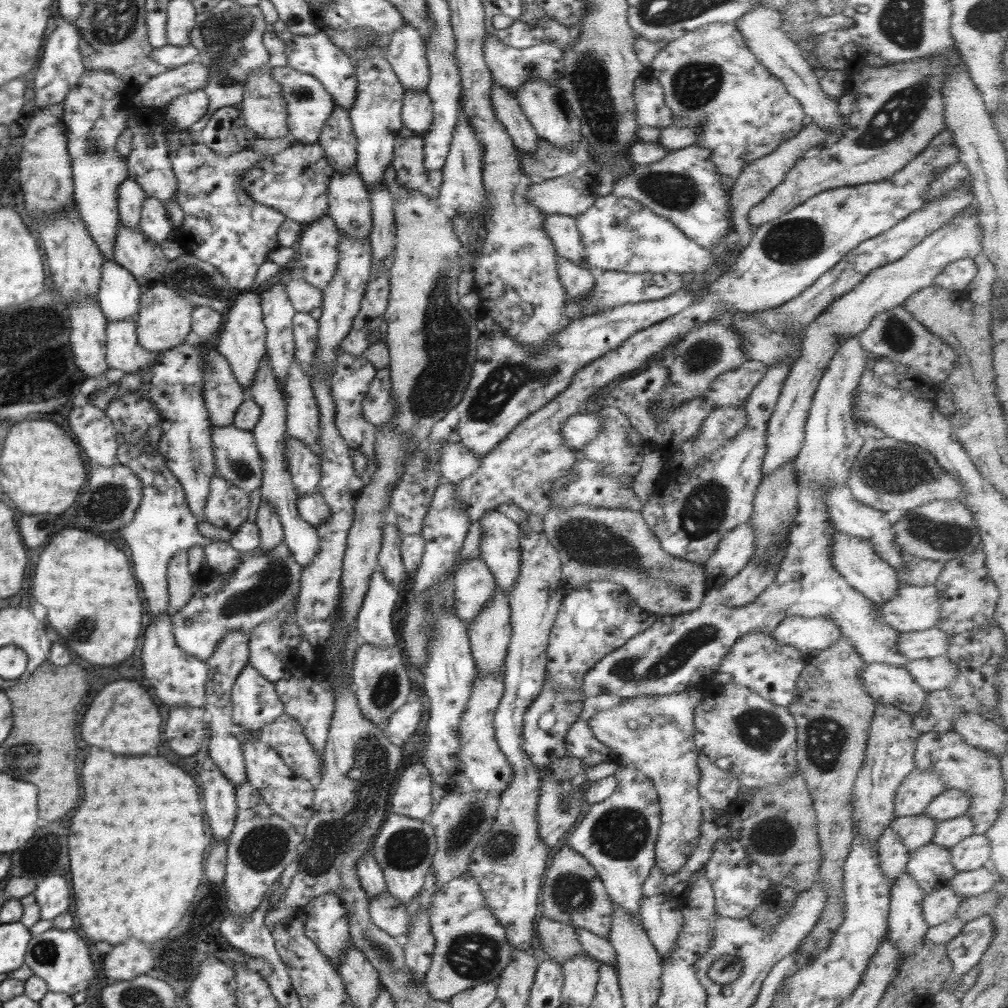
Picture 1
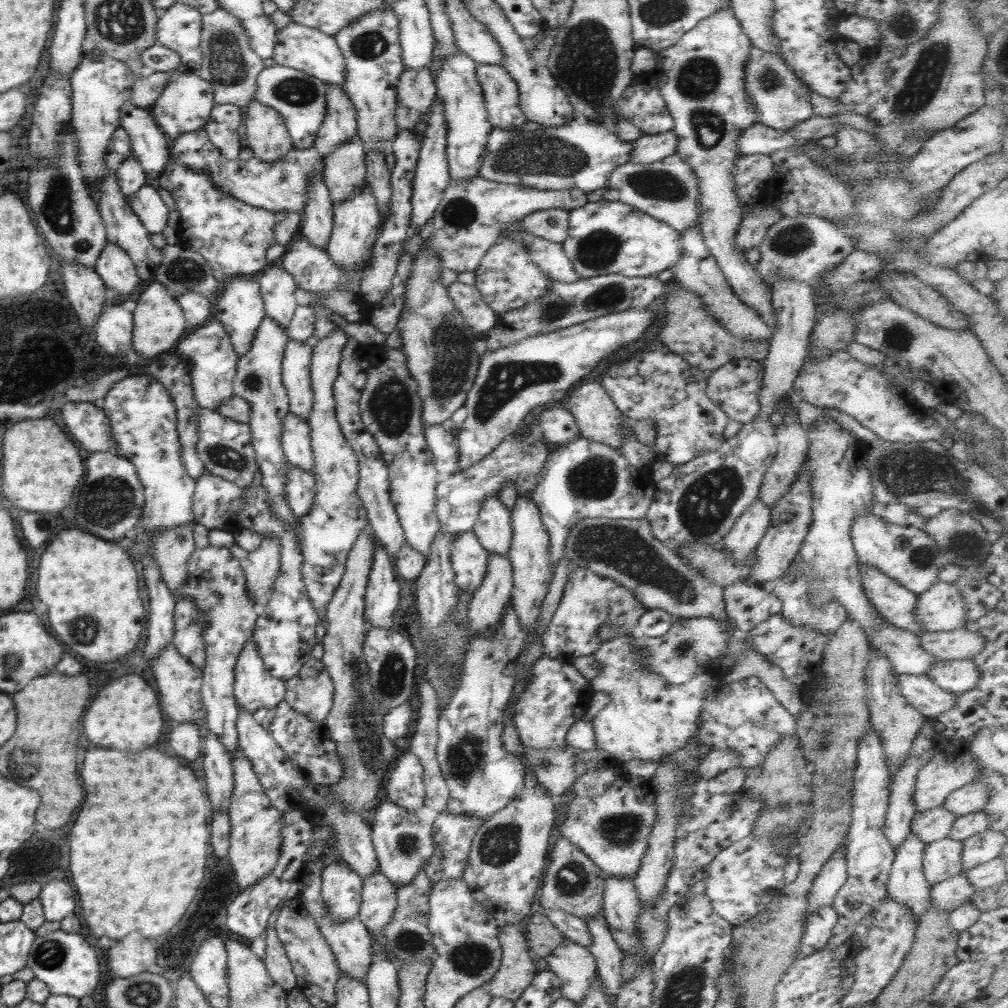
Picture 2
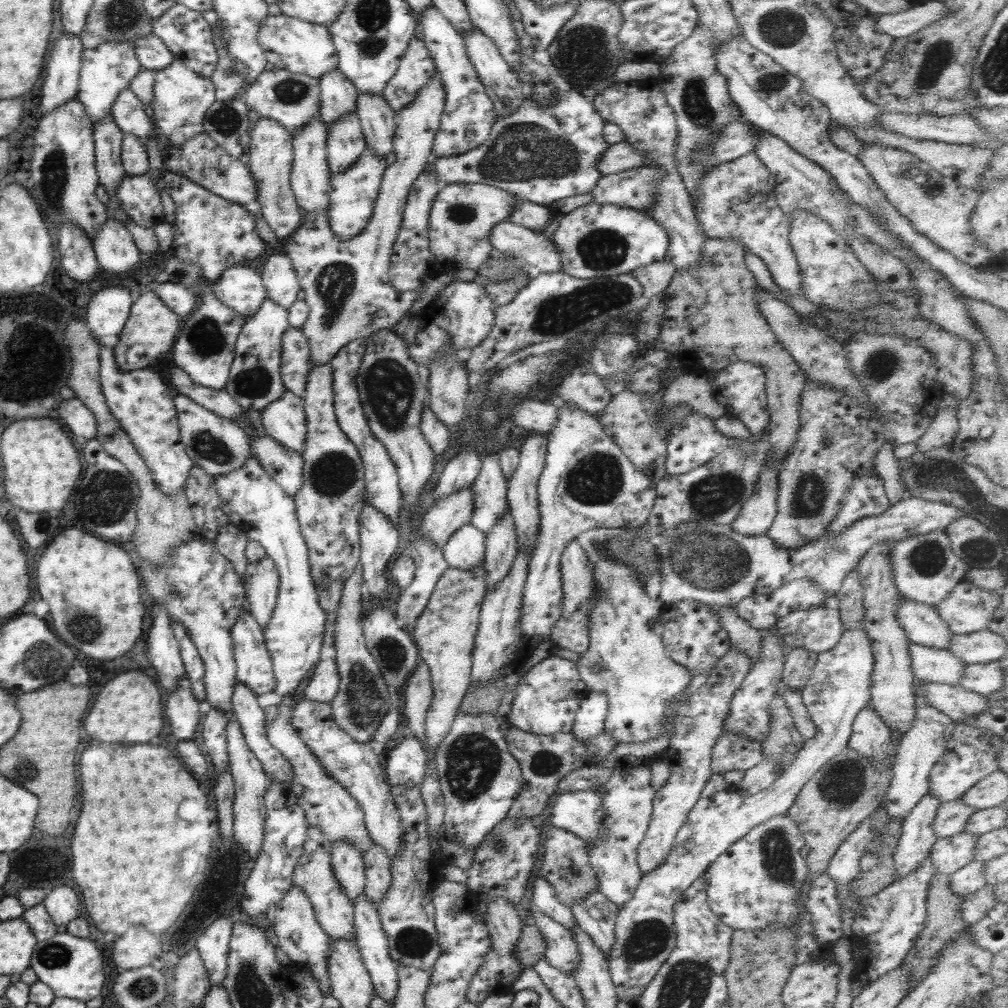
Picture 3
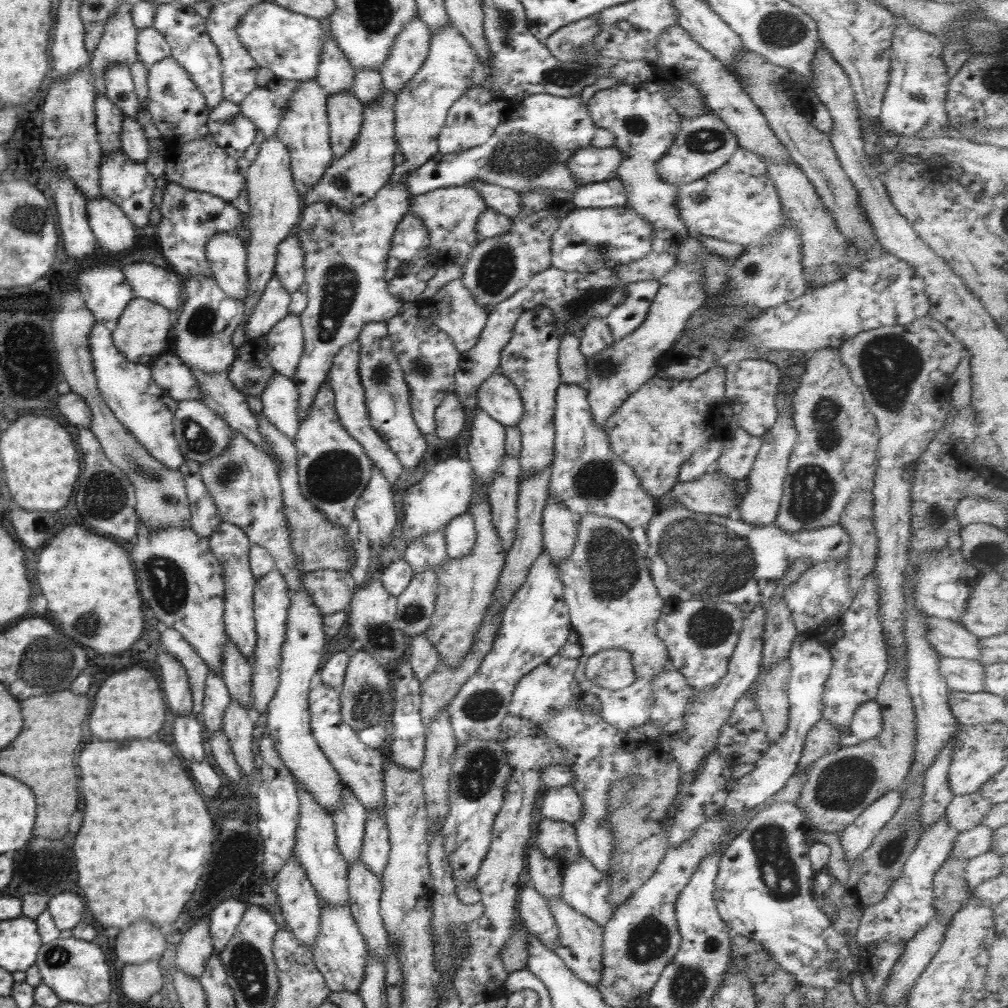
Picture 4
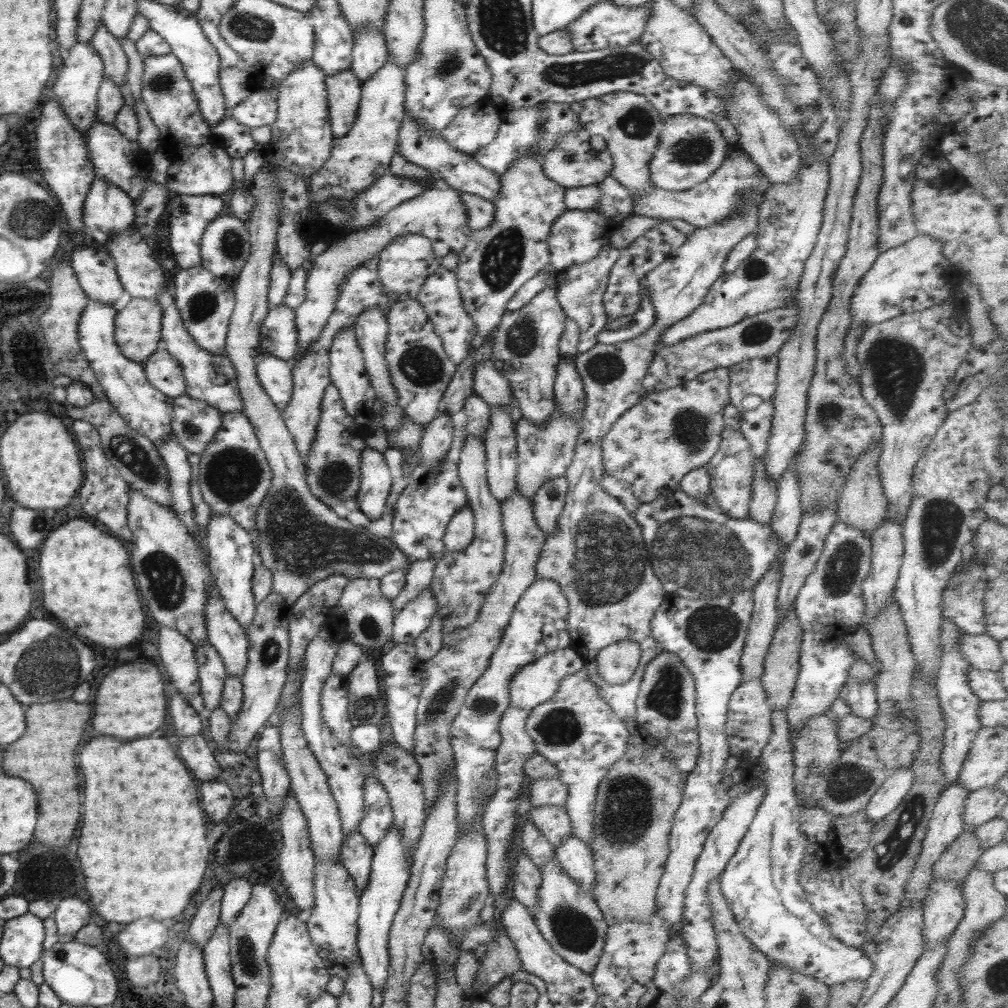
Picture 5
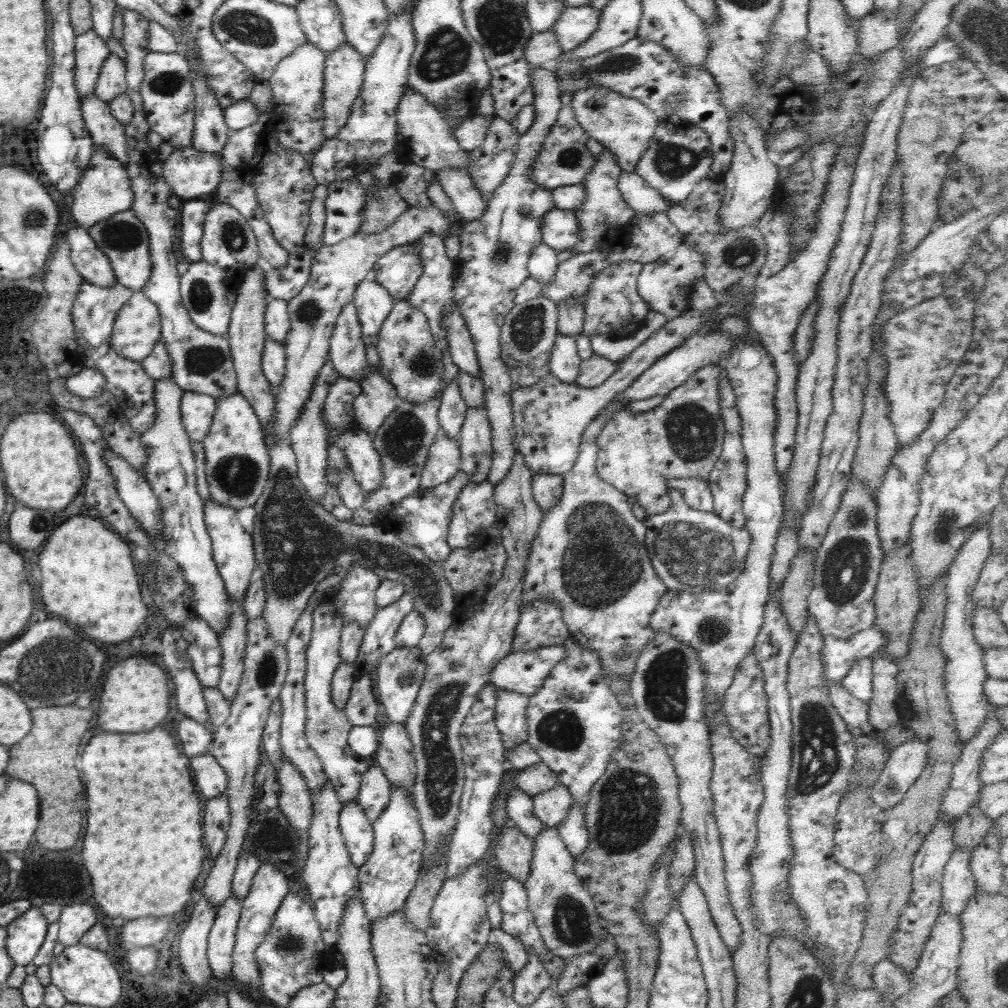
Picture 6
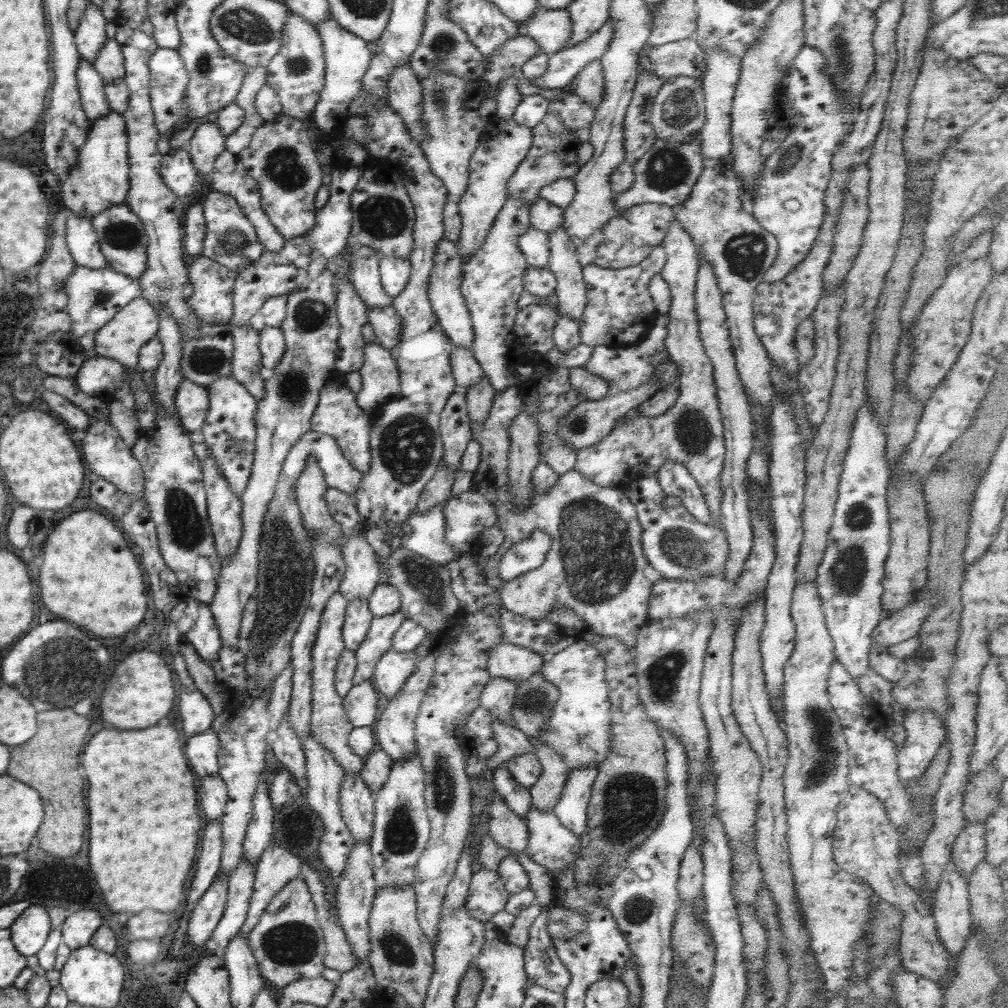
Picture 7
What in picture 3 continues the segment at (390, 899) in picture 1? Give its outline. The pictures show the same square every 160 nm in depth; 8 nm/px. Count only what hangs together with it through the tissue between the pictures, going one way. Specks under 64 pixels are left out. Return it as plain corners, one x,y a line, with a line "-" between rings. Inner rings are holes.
371,841
370,848
364,852
363,859
365,862
365,887
363,893
373,902
377,909
379,902
384,898
385,892
391,885
391,858
386,854
382,846

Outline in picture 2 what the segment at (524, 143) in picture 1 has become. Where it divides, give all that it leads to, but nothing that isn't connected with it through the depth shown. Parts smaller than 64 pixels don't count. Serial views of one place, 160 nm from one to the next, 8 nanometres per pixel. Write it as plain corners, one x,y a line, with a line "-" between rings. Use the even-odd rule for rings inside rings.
480,62
477,79
493,127
512,130
527,121
519,105
518,85
504,67

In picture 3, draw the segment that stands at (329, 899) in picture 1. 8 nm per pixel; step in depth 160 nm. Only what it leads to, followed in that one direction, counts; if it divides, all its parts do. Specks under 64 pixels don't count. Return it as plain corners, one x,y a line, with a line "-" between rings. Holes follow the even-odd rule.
336,840
331,852
331,865
345,896
354,901
365,887
364,852
344,840

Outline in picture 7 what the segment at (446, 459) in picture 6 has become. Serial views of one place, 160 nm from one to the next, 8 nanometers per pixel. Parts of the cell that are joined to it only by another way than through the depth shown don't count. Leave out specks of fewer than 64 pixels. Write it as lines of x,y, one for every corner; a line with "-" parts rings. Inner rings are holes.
441,463
434,473
434,478
424,486
424,490
420,493
416,511
425,513
438,503
444,506
448,499
454,497
451,496
451,488
455,482
454,475
446,465

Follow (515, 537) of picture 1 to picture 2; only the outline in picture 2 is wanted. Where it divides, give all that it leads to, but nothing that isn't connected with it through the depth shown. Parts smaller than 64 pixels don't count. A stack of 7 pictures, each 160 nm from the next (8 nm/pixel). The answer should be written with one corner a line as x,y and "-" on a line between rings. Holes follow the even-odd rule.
491,496
482,503
473,531
489,554
509,556
513,531
511,511
497,496

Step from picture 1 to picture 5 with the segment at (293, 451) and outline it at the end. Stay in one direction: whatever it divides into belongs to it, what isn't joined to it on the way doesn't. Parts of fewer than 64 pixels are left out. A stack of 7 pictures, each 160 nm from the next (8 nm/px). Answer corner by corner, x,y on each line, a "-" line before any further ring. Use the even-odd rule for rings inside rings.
269,354
261,355
256,365
259,383
281,412
292,398
291,367
291,363

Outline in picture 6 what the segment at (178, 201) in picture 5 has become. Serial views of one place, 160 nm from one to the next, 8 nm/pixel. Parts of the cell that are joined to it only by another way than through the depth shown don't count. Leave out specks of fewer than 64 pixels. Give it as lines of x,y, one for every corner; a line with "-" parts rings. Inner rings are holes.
198,199
185,200
182,205
182,256
190,262
202,261
201,240
204,232
204,221
209,210
208,202

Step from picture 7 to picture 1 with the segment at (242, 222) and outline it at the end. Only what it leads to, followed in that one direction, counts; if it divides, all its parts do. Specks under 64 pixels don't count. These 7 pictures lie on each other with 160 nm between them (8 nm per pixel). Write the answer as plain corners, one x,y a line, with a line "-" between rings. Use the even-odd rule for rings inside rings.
250,290
236,292
216,342
218,352
223,354
224,358
227,358
233,376
245,390
248,390
249,386
255,381
261,358
265,356
266,338
267,328
263,323
259,292

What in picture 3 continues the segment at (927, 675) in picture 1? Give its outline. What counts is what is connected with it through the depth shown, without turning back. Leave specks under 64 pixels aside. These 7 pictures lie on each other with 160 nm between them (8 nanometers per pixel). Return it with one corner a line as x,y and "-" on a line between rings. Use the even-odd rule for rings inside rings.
999,661
966,665
963,676
964,680
960,680
960,685
966,691
982,696
1000,692
1004,686
1004,676

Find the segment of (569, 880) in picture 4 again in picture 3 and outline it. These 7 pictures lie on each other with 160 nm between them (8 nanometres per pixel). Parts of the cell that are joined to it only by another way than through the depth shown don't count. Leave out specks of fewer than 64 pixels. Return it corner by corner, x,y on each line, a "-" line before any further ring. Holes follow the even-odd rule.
595,888
582,898
574,898
570,908
575,922
608,957
615,943
615,920
619,906

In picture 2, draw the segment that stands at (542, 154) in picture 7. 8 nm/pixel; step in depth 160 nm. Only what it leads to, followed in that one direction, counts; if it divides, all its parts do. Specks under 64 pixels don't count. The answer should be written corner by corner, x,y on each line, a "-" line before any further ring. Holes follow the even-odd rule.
672,132
642,135
634,140
628,163
649,165
670,155
677,154
677,136

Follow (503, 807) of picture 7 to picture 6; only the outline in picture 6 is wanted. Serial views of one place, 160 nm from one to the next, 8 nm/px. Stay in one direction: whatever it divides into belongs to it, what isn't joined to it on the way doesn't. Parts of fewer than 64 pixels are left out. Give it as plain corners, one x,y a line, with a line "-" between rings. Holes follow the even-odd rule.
508,820
501,830
494,854
498,866
506,876
513,876
525,883
532,864
533,839
522,834
520,829
512,824
512,820

